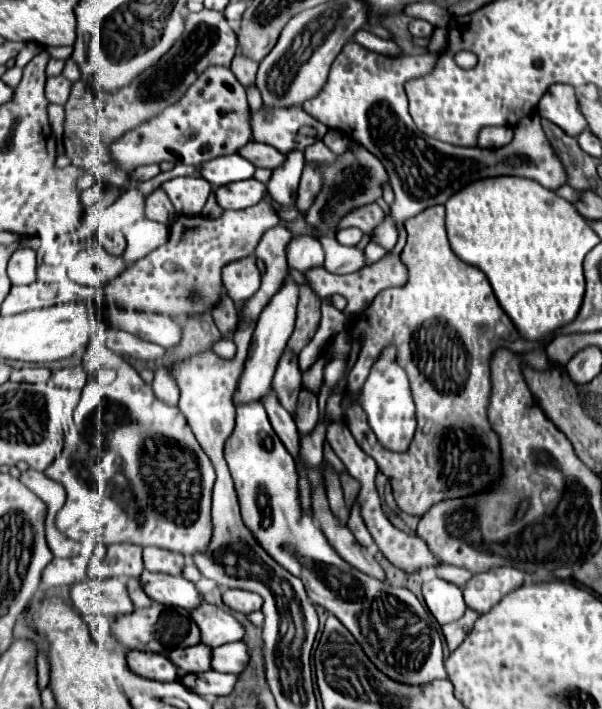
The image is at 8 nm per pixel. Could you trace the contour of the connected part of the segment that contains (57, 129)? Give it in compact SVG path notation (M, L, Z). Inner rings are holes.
M50 104L48 116L50 116L50 126L52 126L52 132L58 140L58 146L62 146L60 140L62 140L62 130L64 130L64 108L58 104Z

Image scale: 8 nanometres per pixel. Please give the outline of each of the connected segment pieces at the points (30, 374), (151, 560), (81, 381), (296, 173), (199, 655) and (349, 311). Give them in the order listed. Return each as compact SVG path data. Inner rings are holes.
M22 368L22 370L14 370L10 380L12 382L30 382L30 384L36 384L36 382L48 382L50 378L50 370L46 368Z
M144 548L144 568L148 572L164 572L164 574L172 574L178 576L178 570L182 572L184 568L184 556L170 552L170 550L162 550L162 548Z
M80 366L56 370L52 374L52 378L50 378L50 384L60 386L60 388L76 388L76 390L80 390L86 384L86 372Z
M288 152L284 164L272 172L272 178L268 182L270 196L278 204L282 204L282 210L278 212L278 216L282 220L296 220L298 218L298 210L294 206L294 200L296 200L296 190L298 190L302 168L304 168L304 154L302 152Z
M196 644L190 648L178 648L176 652L168 652L168 658L172 658L176 668L180 668L180 674L198 674L210 670L210 648L204 644Z
M384 256L380 262L372 264L372 266L364 266L358 272L352 272L348 276L336 276L336 274L328 274L326 268L312 268L312 272L304 274L306 282L310 284L310 288L320 296L332 296L332 294L340 294L348 300L348 306L344 308L346 316L354 316L358 312L362 312L372 300L374 296L384 290L384 288L392 288L392 286L402 286L406 282L406 266L400 262L398 256Z

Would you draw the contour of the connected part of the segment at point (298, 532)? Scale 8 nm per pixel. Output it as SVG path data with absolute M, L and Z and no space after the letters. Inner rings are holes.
M262 402L238 406L236 428L226 440L224 456L236 484L244 524L252 528L252 536L282 568L304 582L314 604L326 608L350 630L372 664L388 678L408 686L444 680L442 642L430 610L410 590L384 584L352 568L328 544L314 518L302 514L294 458L272 430Z

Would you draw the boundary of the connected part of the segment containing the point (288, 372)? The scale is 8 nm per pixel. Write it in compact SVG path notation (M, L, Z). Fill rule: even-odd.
M288 350L282 354L280 364L276 368L272 390L276 392L280 404L294 416L298 406L298 392L302 388L302 374L298 370L298 358Z

